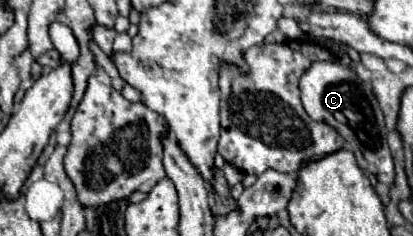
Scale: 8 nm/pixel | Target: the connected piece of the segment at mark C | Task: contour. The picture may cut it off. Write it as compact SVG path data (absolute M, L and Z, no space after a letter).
M344 54L338 56L336 62L314 62L304 76L300 78L302 104L306 114L316 122L330 124L354 152L356 162L362 170L370 170L380 184L394 184L394 162L386 142L386 126L376 96L368 92L358 78L358 74L350 68L350 58Z

